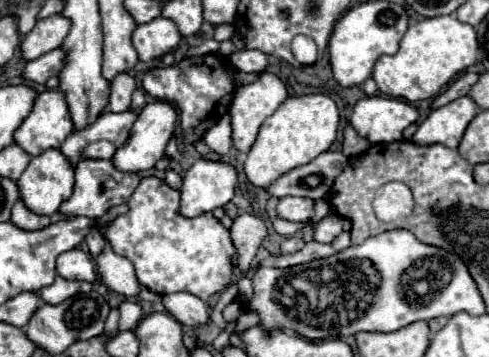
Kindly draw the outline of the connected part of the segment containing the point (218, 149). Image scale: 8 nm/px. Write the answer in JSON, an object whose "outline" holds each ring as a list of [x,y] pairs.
{"outline":[[[229,111],[213,127],[209,127],[205,131],[203,141],[219,155],[225,155],[231,149],[233,139],[231,139],[231,115],[229,115]]]}

